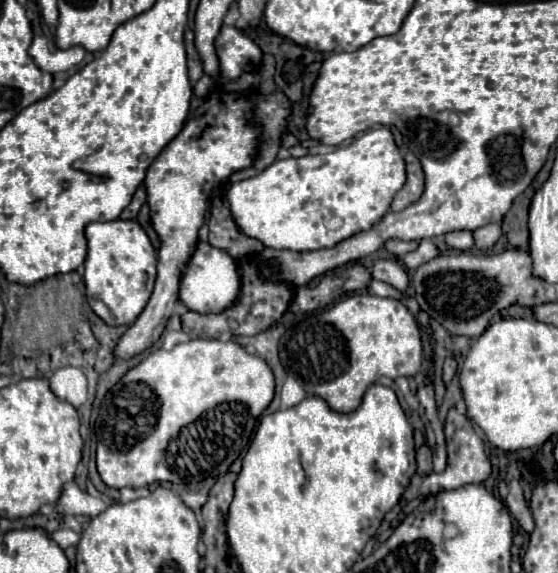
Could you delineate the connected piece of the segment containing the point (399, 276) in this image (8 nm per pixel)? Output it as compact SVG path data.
M375 260L371 266L371 274L375 280L387 282L393 288L405 292L407 290L407 272L403 270L403 266L395 260Z

